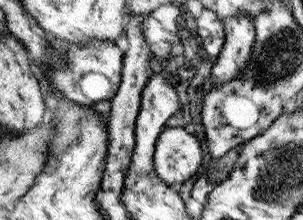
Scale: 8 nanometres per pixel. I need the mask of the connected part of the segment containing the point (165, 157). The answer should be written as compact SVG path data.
M165 128L159 134L154 154L156 173L164 183L182 184L202 164L202 142L184 128Z

